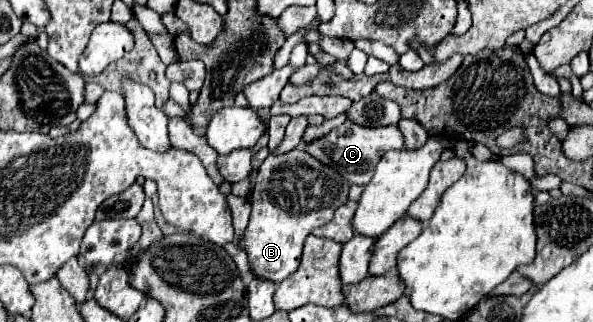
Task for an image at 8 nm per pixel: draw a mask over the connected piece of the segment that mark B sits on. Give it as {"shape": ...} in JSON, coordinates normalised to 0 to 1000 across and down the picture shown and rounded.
{"shape":[[[492,466],[492,472],[472,478],[472,484],[455,478],[435,522],[425,590],[422,689],[401,745],[401,764],[418,789],[418,820],[422,820],[422,839],[428,845],[428,857],[438,870],[445,863],[445,870],[459,870],[469,882],[479,863],[486,863],[489,851],[496,851],[496,839],[506,826],[506,789],[509,789],[516,733],[523,727],[526,708],[543,702],[546,689],[560,683],[563,652],[587,621],[587,590],[590,590],[590,571],[583,565],[583,553],[577,553],[573,540],[553,547],[553,540],[540,534],[536,497],[513,466]]]}

